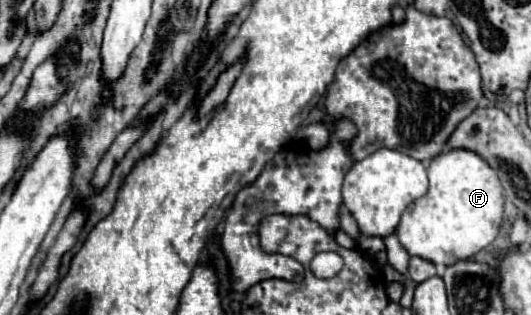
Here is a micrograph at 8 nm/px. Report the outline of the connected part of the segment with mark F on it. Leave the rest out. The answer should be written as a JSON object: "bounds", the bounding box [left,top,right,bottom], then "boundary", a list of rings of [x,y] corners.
{"bounds":[395,150,503,266],"boundary":[[[449,150],[435,156],[431,160],[431,166],[427,168],[427,174],[429,174],[427,194],[407,206],[395,230],[401,246],[409,252],[409,256],[419,256],[433,264],[443,266],[451,266],[461,258],[473,258],[499,234],[499,224],[503,218],[503,190],[497,174],[483,158],[469,150]]]}

